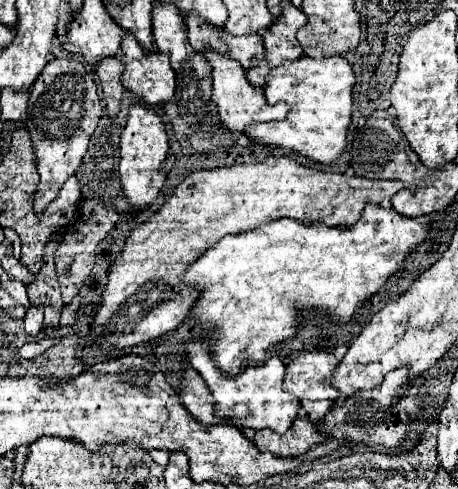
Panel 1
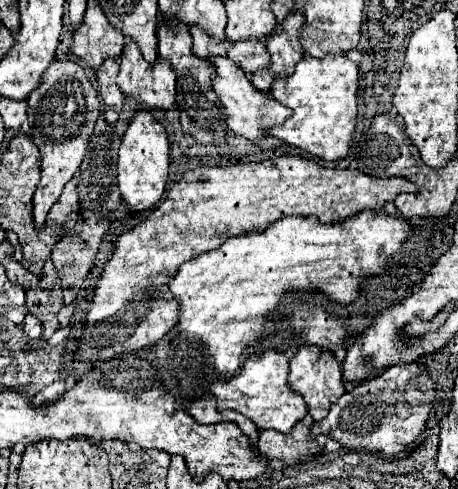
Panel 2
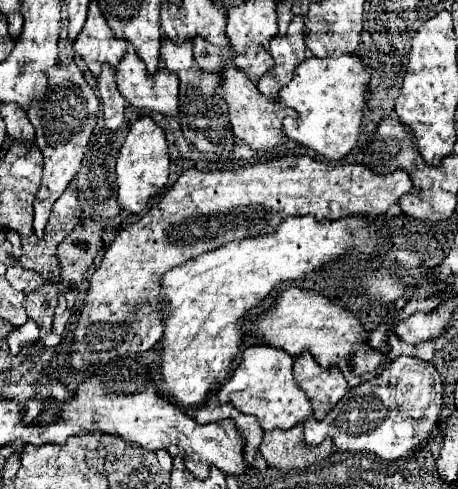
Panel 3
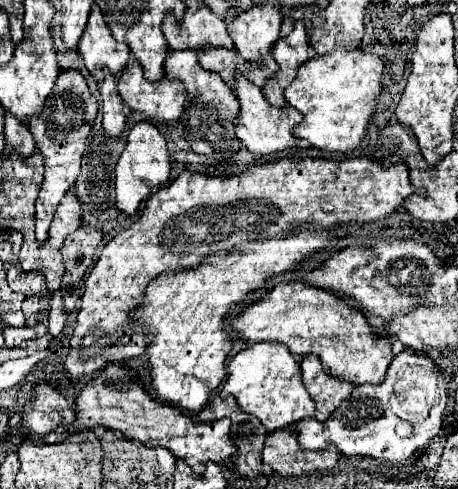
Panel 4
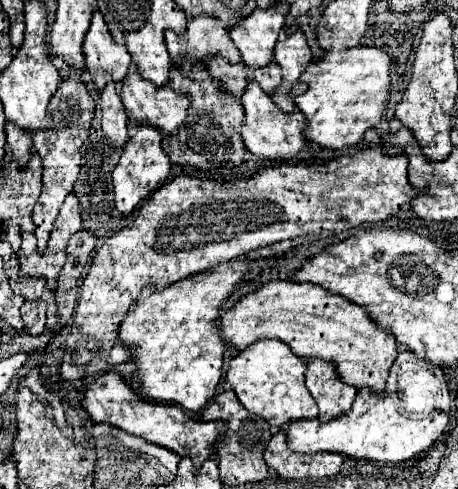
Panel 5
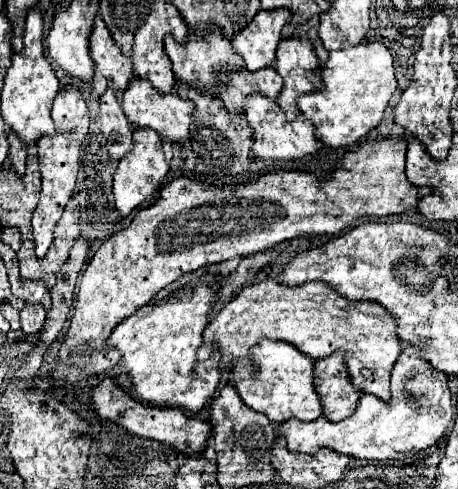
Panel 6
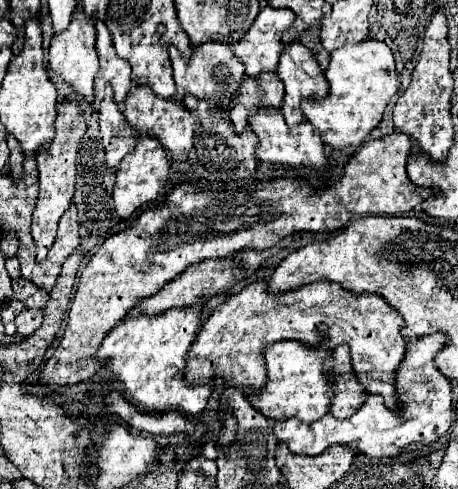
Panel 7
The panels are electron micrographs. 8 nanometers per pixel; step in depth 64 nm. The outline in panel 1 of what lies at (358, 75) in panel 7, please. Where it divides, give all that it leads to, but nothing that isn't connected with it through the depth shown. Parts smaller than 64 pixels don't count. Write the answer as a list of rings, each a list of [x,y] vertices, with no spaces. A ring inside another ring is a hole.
[[[302,56],[300,60],[284,62],[282,66],[272,68],[272,72],[268,74],[264,96],[268,104],[286,102],[290,106],[290,114],[282,122],[266,122],[258,126],[250,126],[248,138],[264,146],[282,146],[294,150],[322,164],[334,162],[346,148],[348,128],[352,122],[354,82],[356,76],[352,64],[346,58],[314,60]]]

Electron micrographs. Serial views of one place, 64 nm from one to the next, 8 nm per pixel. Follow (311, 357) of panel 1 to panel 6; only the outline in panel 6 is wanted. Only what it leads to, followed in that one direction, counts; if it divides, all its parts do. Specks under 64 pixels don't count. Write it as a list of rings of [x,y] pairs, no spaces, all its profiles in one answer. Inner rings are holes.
[[[344,350],[316,360],[316,386],[322,398],[324,416],[328,420],[348,418],[360,400],[360,392],[354,388],[344,362]]]

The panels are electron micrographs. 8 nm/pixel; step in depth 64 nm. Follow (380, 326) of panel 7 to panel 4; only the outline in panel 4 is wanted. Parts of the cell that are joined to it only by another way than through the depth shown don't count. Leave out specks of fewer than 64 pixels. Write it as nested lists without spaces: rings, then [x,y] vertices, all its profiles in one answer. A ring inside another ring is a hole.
[[[304,282],[276,284],[260,300],[244,306],[232,320],[232,328],[244,344],[280,342],[286,344],[294,356],[304,358],[306,354],[316,354],[328,374],[354,386],[382,384],[388,364],[394,358],[390,340],[368,326],[358,308],[348,306],[328,290]]]

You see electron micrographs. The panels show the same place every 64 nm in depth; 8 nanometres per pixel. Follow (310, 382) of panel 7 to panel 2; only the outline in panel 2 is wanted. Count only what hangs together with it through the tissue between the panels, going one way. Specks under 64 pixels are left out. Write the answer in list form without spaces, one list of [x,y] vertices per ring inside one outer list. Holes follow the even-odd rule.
[[[266,350],[262,354],[254,352],[246,358],[242,370],[236,376],[226,380],[224,384],[212,382],[210,390],[218,400],[218,410],[232,408],[250,418],[260,430],[272,428],[286,434],[296,422],[300,422],[308,414],[304,398],[288,386],[288,372],[290,368],[286,354],[276,350]]]

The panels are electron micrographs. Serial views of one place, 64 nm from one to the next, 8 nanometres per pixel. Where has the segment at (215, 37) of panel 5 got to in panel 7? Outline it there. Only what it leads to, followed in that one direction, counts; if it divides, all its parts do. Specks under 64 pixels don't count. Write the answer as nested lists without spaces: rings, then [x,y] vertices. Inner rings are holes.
[[[206,42],[200,48],[196,48],[188,60],[188,64],[184,64],[182,54],[172,46],[170,48],[170,60],[172,60],[172,68],[174,68],[174,80],[176,80],[176,100],[182,104],[186,94],[192,94],[200,100],[210,102],[212,106],[218,106],[220,112],[228,114],[230,108],[236,102],[236,94],[240,92],[240,84],[244,80],[244,64],[234,56],[234,52],[230,50],[230,46],[222,44],[222,42]]]

